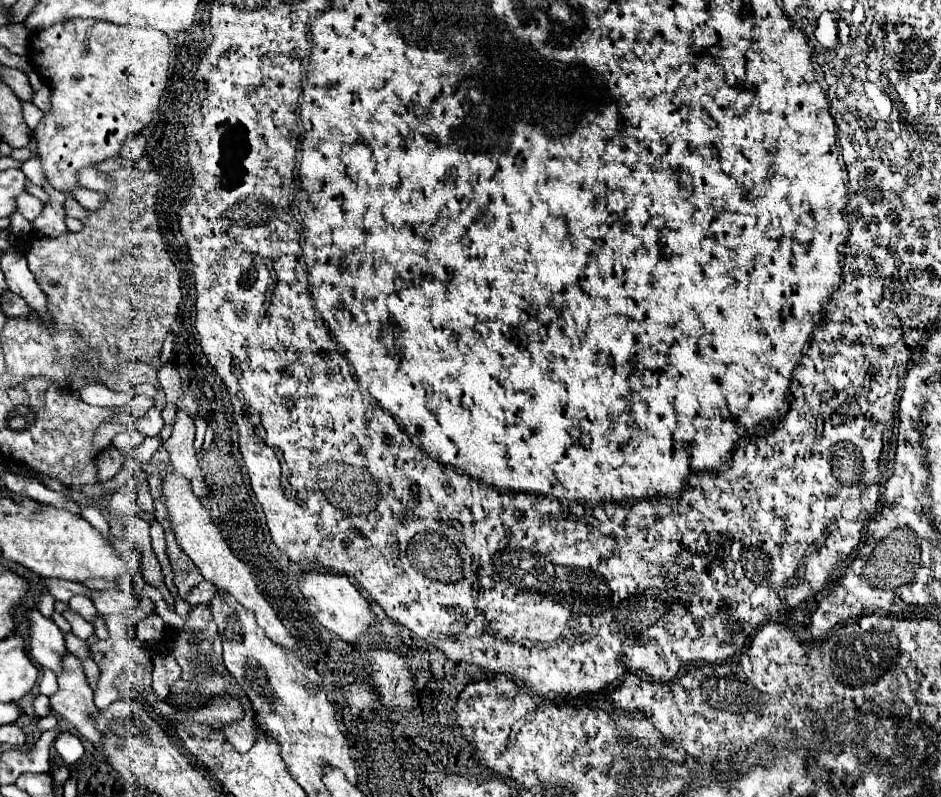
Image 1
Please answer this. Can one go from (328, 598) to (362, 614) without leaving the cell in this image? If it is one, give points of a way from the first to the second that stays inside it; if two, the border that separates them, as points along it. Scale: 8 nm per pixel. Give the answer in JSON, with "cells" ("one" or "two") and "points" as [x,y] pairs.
{"cells":"one","points":[[344,606]]}

